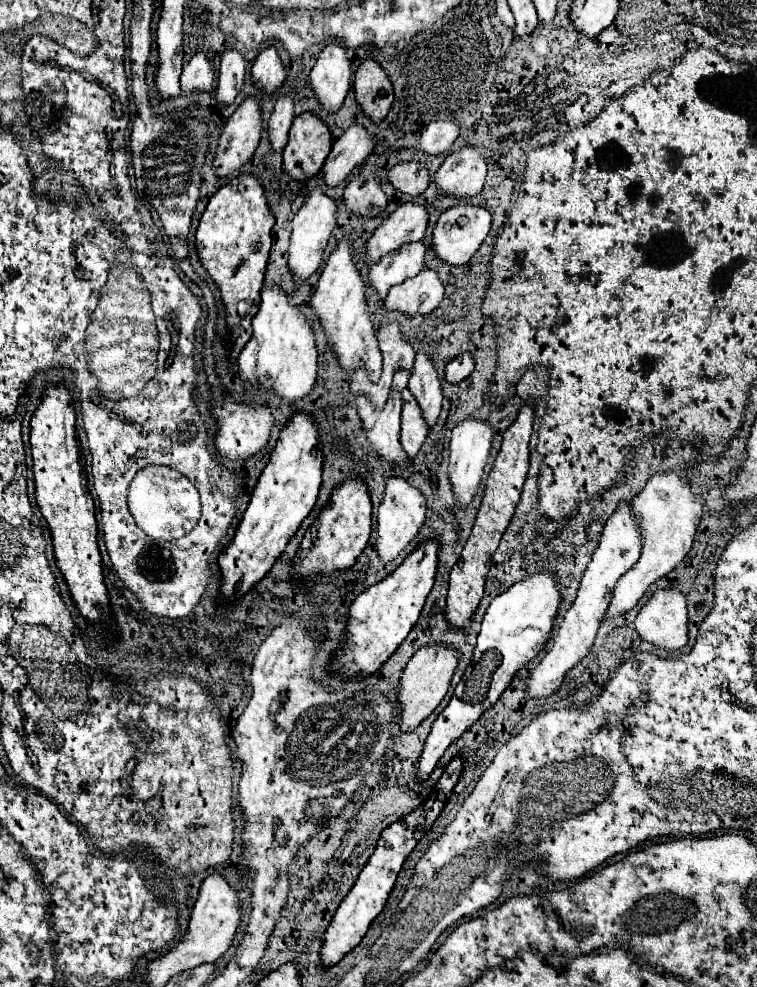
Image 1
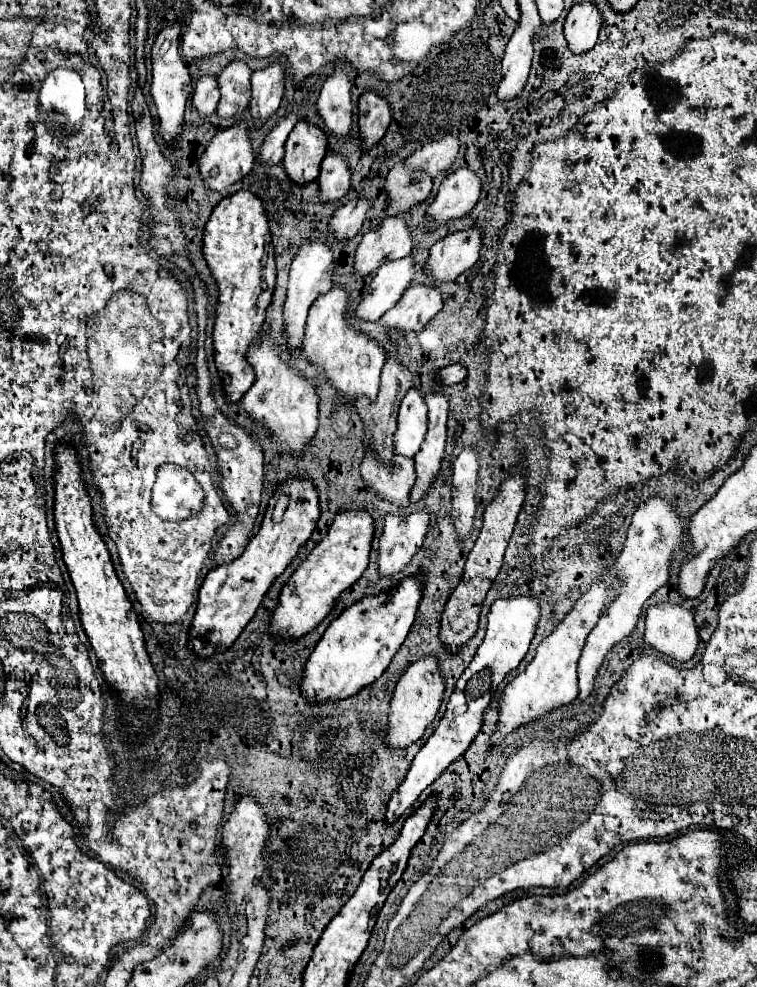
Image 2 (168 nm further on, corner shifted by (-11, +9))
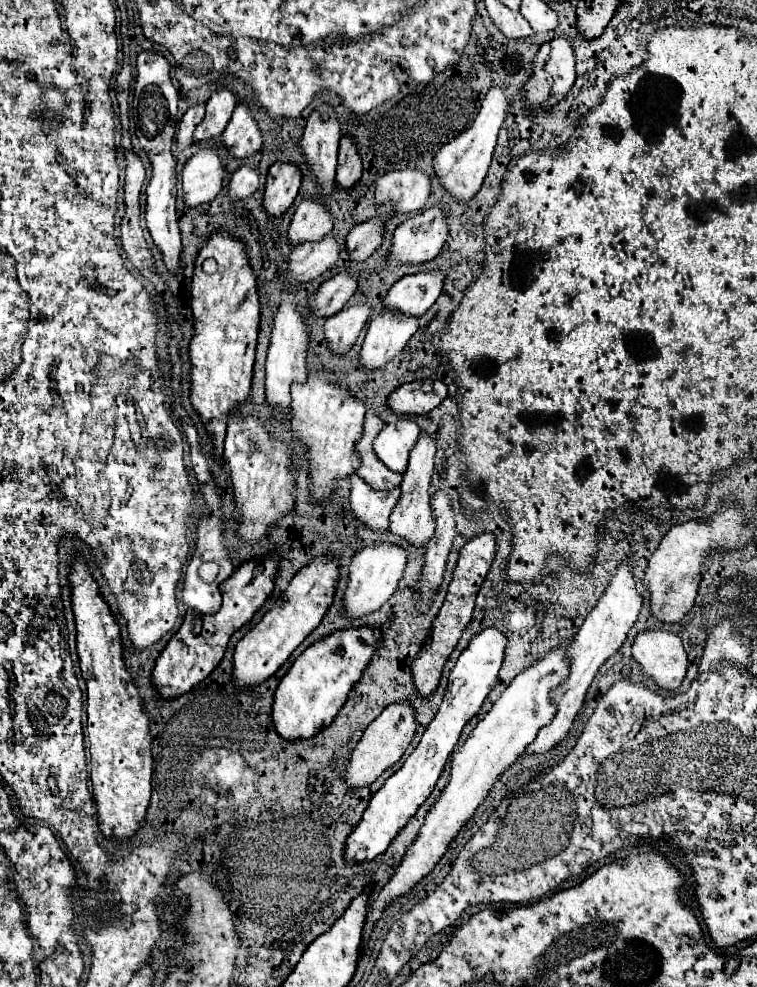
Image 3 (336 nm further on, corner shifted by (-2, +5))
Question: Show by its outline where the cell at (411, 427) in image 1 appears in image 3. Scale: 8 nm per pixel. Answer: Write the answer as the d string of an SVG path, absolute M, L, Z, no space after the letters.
M400 417L394 423L388 423L378 437L374 439L376 457L392 471L404 473L408 465L410 449L416 445L420 429L408 417Z

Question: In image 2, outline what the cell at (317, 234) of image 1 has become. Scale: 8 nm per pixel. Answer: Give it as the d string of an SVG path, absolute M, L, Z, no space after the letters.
M315 229L313 237L305 241L299 247L299 253L295 255L291 263L291 273L289 273L289 289L287 289L287 301L285 301L285 331L289 339L289 347L301 345L303 331L305 331L305 321L307 321L307 311L313 305L313 301L327 293L333 287L333 251L327 245L327 241L321 237L321 233Z

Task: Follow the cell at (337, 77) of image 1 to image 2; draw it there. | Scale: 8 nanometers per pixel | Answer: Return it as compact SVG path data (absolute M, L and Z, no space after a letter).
M335 67L335 71L325 79L317 99L317 109L327 127L335 135L345 137L349 133L353 103L351 103L351 81L345 69Z

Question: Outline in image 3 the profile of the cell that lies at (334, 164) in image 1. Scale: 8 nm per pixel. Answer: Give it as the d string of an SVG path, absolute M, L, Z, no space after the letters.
M306 199L298 205L288 227L290 245L302 241L320 241L322 235L332 231L332 217L320 199Z

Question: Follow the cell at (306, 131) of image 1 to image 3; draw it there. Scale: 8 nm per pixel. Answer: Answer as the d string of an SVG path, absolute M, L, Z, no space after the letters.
M274 163L266 177L262 207L270 217L280 217L294 203L300 187L300 169L292 163Z

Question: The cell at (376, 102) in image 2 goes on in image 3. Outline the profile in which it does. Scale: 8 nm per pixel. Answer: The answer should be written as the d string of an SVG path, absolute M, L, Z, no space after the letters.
M350 137L340 139L338 149L338 171L336 171L336 187L340 191L352 191L362 175L362 159L358 155L358 147Z

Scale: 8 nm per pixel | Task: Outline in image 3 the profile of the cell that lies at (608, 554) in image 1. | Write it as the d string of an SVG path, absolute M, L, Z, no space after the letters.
M568 643L552 649L544 659L536 661L532 667L528 667L524 673L520 673L508 689L500 695L500 699L492 705L492 709L484 715L484 719L474 727L466 743L454 753L450 763L450 781L444 787L438 801L430 807L426 813L424 825L418 831L418 837L408 847L404 859L388 879L388 883L382 887L378 897L372 901L370 911L366 915L364 931L362 931L362 945L360 953L364 953L368 937L372 933L372 927L382 917L388 905L392 905L402 895L408 895L416 883L420 883L434 865L442 859L452 839L458 835L458 831L466 825L466 821L476 813L476 809L484 803L494 783L500 779L500 775L524 753L524 749L536 739L540 727L548 725L556 713L556 707L550 703L548 693L556 685L560 685L568 677L568 665L564 661Z

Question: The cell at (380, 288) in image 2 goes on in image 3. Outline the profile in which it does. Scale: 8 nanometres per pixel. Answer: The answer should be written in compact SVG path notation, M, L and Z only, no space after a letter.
M358 301L356 305L350 305L326 319L324 339L328 343L330 353L336 353L336 355L348 353L354 347L360 331L364 329L368 315L370 315L370 305Z

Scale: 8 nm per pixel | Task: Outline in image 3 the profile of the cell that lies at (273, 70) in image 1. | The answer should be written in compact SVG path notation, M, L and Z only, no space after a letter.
M240 103L234 109L234 115L226 127L226 131L220 137L222 145L238 159L254 155L262 147L262 133L256 125L256 121L250 115L248 105Z

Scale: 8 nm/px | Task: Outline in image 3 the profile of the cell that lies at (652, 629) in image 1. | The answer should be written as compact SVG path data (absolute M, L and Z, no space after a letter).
M662 629L642 631L634 639L632 655L660 689L672 691L684 681L688 659L678 635Z

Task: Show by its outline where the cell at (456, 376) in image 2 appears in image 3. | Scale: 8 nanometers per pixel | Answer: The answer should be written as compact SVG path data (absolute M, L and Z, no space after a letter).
M414 381L394 389L388 397L388 407L394 415L428 415L446 397L442 381Z

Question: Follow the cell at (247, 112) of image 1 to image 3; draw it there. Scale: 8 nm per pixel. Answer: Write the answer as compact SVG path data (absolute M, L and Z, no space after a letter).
M200 149L182 171L182 201L188 209L212 201L220 189L226 169L216 149Z

